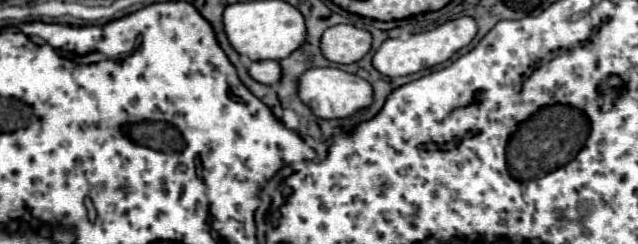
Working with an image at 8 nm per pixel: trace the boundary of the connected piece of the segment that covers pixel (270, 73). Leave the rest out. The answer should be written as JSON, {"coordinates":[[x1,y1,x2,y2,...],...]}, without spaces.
{"coordinates":[[254,61,248,67,248,73,258,83,274,85,274,83,278,83,278,61]]}

